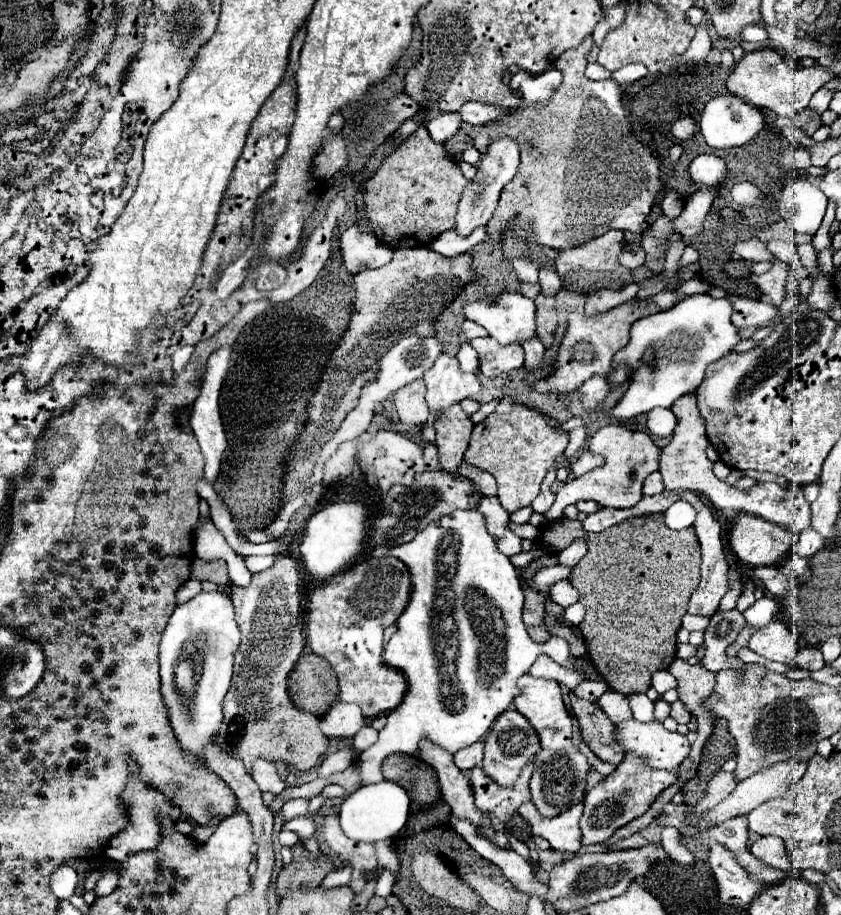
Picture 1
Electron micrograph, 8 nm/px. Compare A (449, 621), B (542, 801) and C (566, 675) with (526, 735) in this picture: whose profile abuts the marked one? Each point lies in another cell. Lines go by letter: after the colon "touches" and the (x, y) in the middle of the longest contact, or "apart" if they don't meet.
A: touches (494, 722)
B: touches (533, 729)
C: apart

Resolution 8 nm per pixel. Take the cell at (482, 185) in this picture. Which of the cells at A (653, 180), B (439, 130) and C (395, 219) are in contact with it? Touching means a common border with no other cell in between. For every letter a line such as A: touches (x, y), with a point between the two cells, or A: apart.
A: touches (515, 172)
B: apart
C: touches (457, 204)

